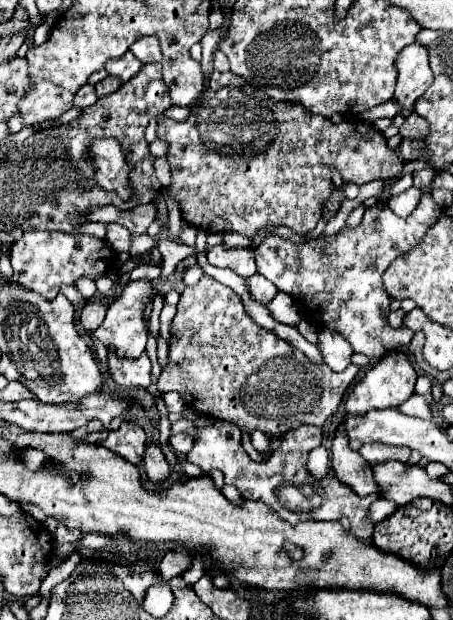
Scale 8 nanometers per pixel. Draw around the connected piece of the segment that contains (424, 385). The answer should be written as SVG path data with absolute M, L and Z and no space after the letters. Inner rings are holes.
M418 376L418 382L416 382L416 394L422 394L430 406L432 402L432 390L430 390L432 382L426 378L426 376Z

